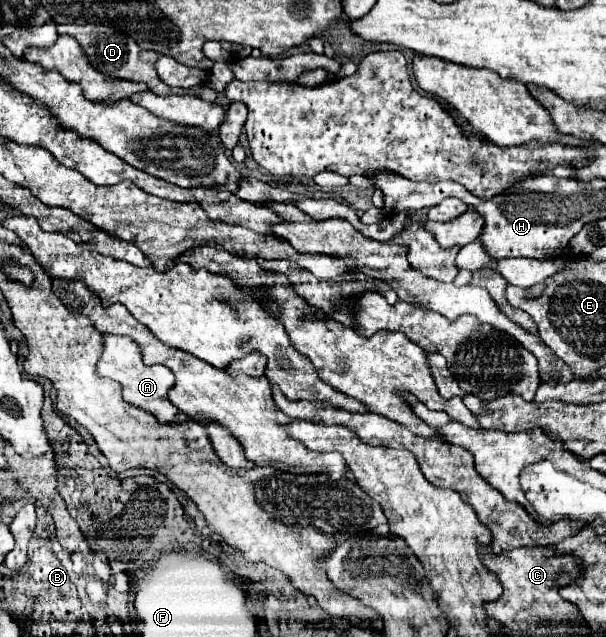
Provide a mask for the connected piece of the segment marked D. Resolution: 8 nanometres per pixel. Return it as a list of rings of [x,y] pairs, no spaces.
[[[60,24],[58,34],[68,34],[72,38],[76,38],[80,42],[80,46],[84,48],[84,52],[88,54],[92,66],[96,70],[100,70],[102,74],[108,74],[112,78],[126,78],[132,82],[144,82],[148,86],[148,90],[152,90],[154,94],[180,94],[180,92],[184,92],[180,88],[170,88],[168,84],[164,84],[158,78],[156,68],[154,68],[158,54],[138,48],[138,44],[134,44],[134,38],[124,34],[124,32],[118,32],[118,30],[114,30],[110,26],[102,26],[102,24],[84,24],[84,26]]]

